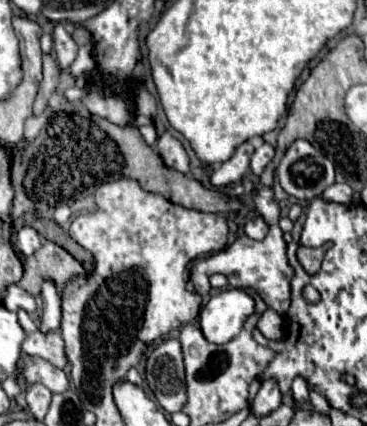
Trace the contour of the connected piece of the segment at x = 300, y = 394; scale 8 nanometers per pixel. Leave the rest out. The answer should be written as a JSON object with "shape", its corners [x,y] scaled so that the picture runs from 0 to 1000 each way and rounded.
{"shape":[[[809,885],[798,894],[798,941],[804,941],[809,955],[842,946],[842,913],[837,913],[837,899],[820,885]]]}

